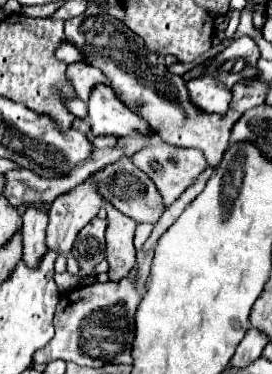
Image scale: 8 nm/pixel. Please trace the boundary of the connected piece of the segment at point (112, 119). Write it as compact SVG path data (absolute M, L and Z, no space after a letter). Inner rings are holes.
M95 85L87 101L89 125L95 135L125 137L131 131L151 131L143 119L139 119L107 85Z

